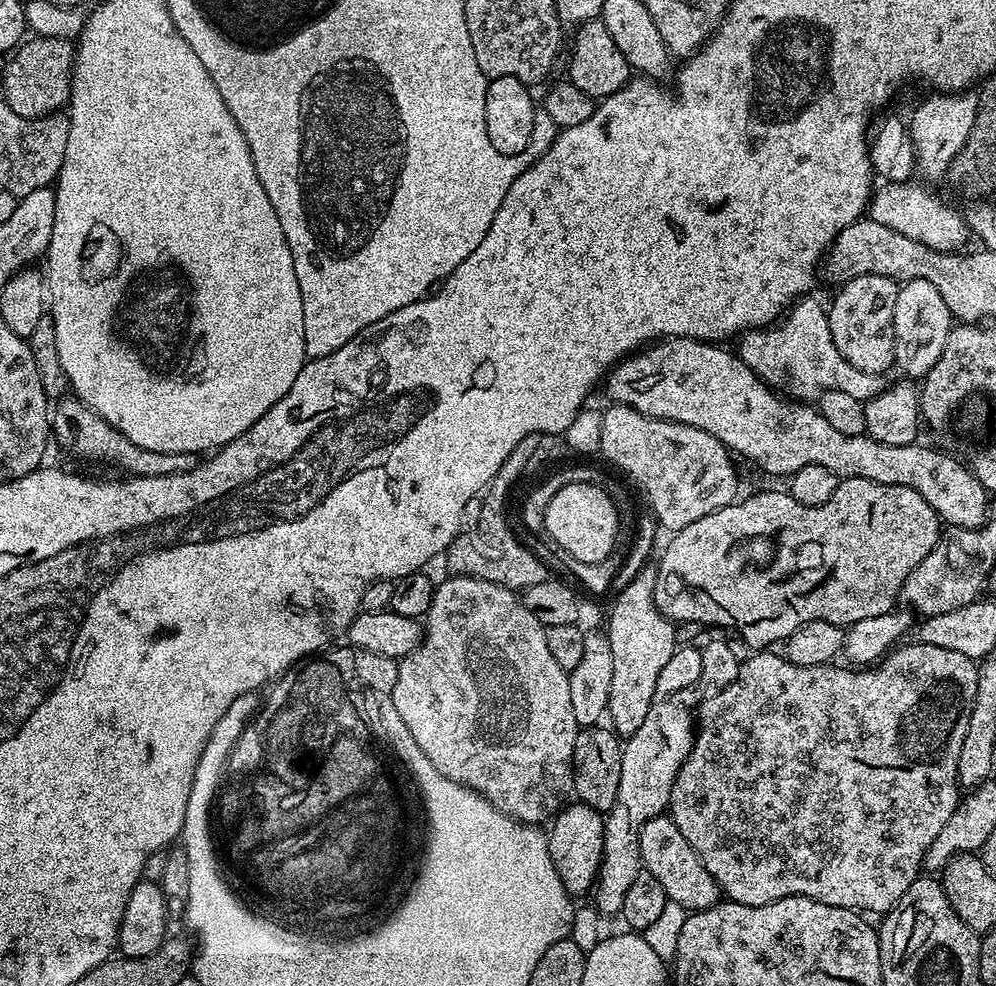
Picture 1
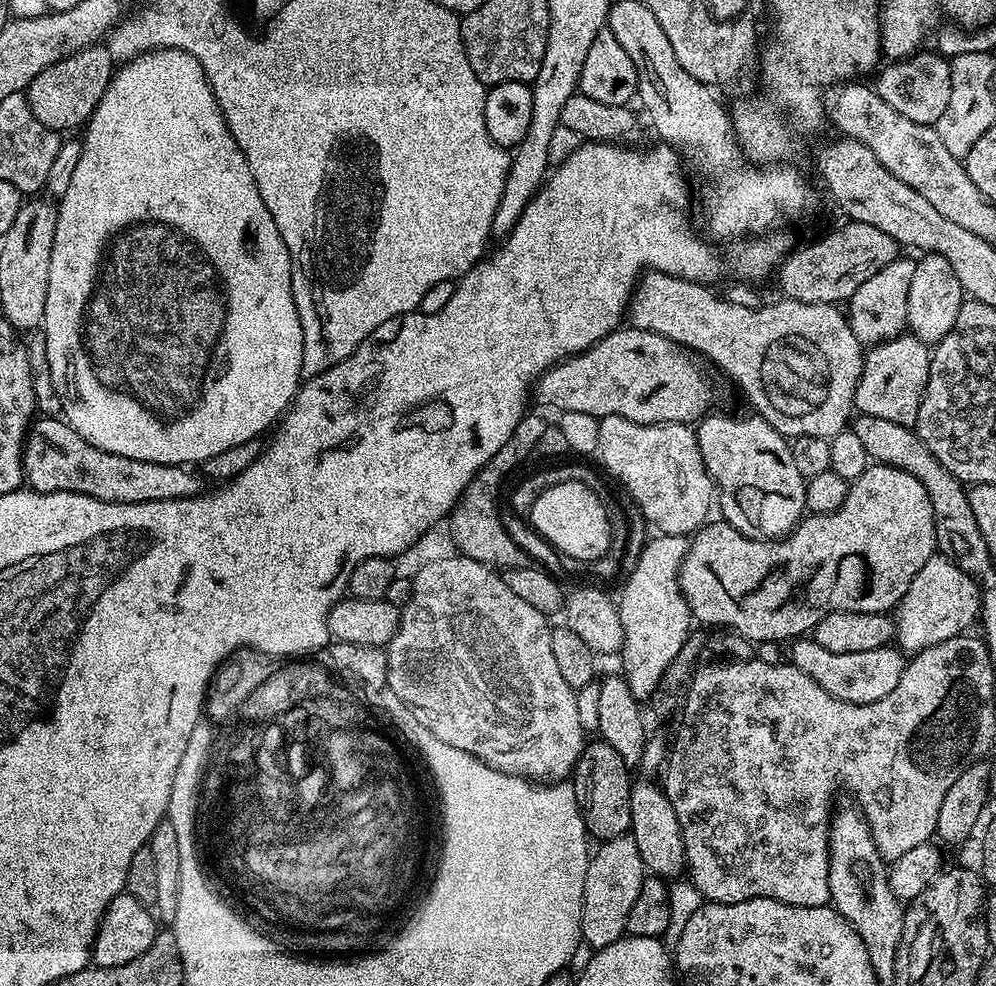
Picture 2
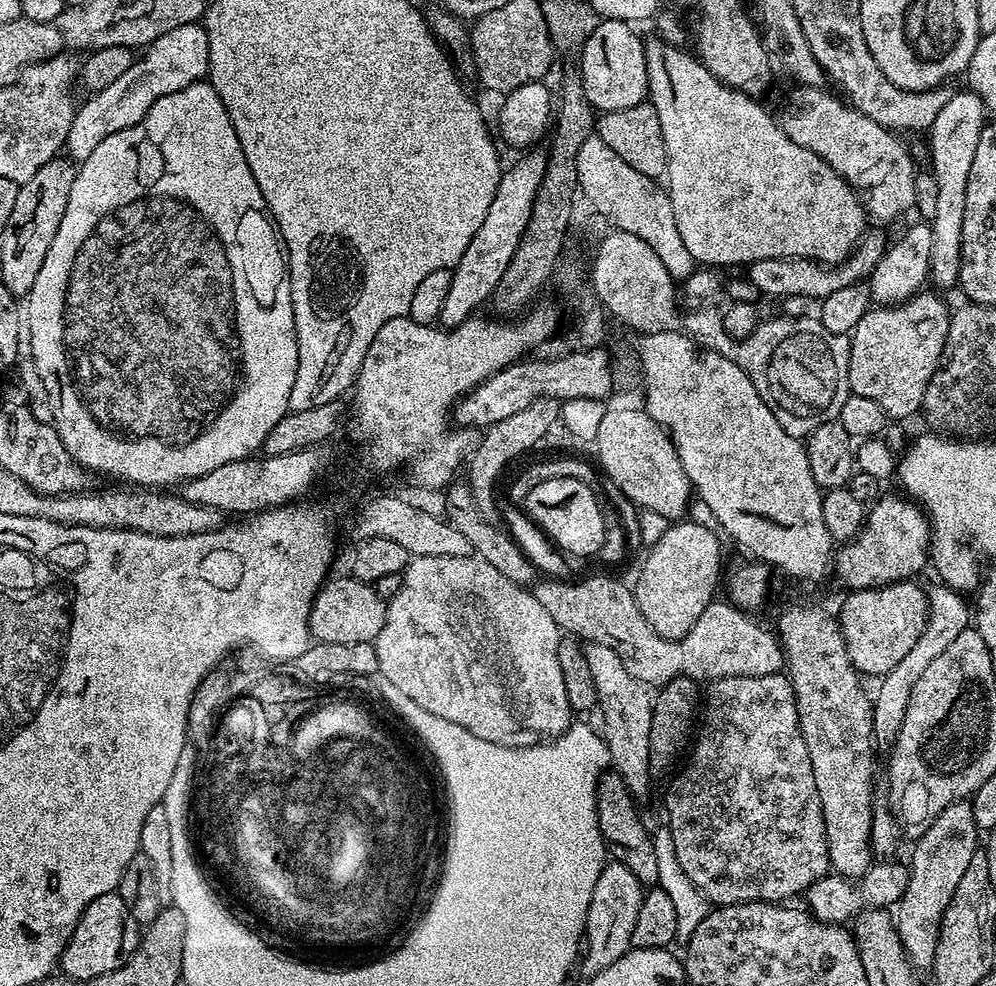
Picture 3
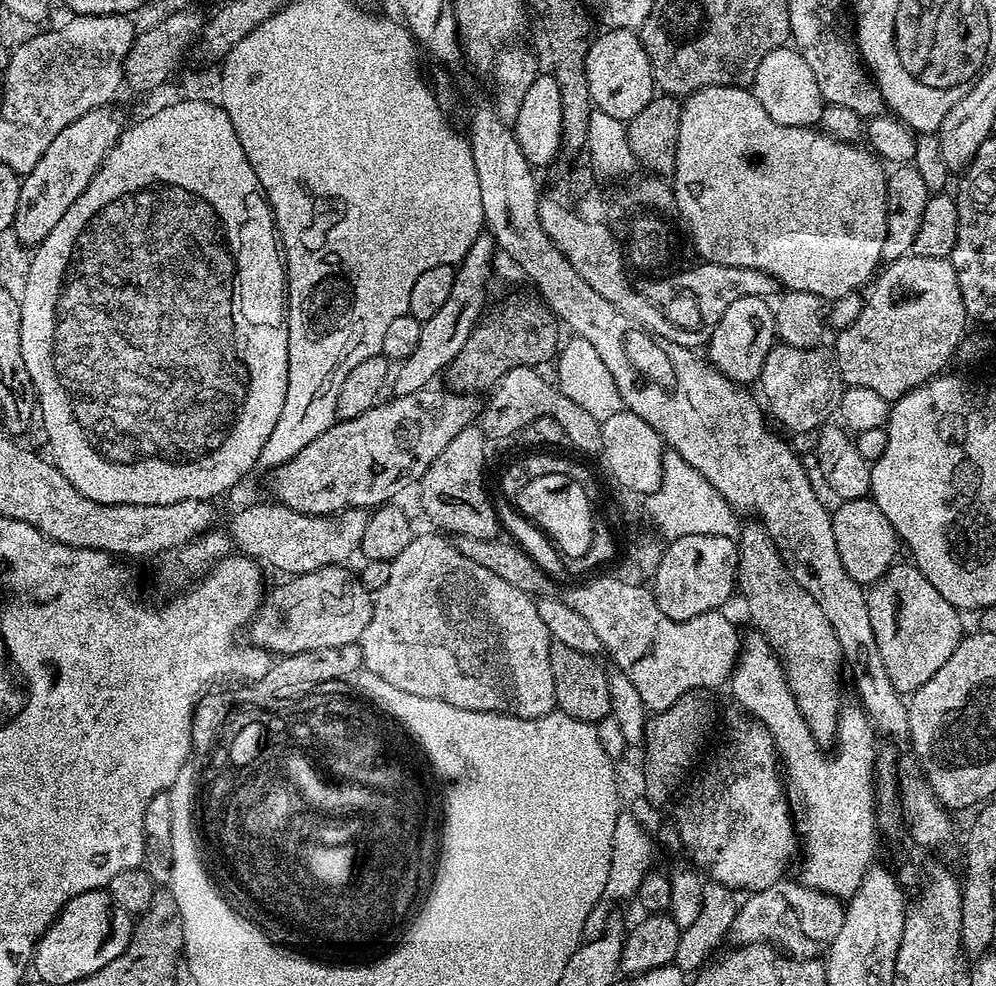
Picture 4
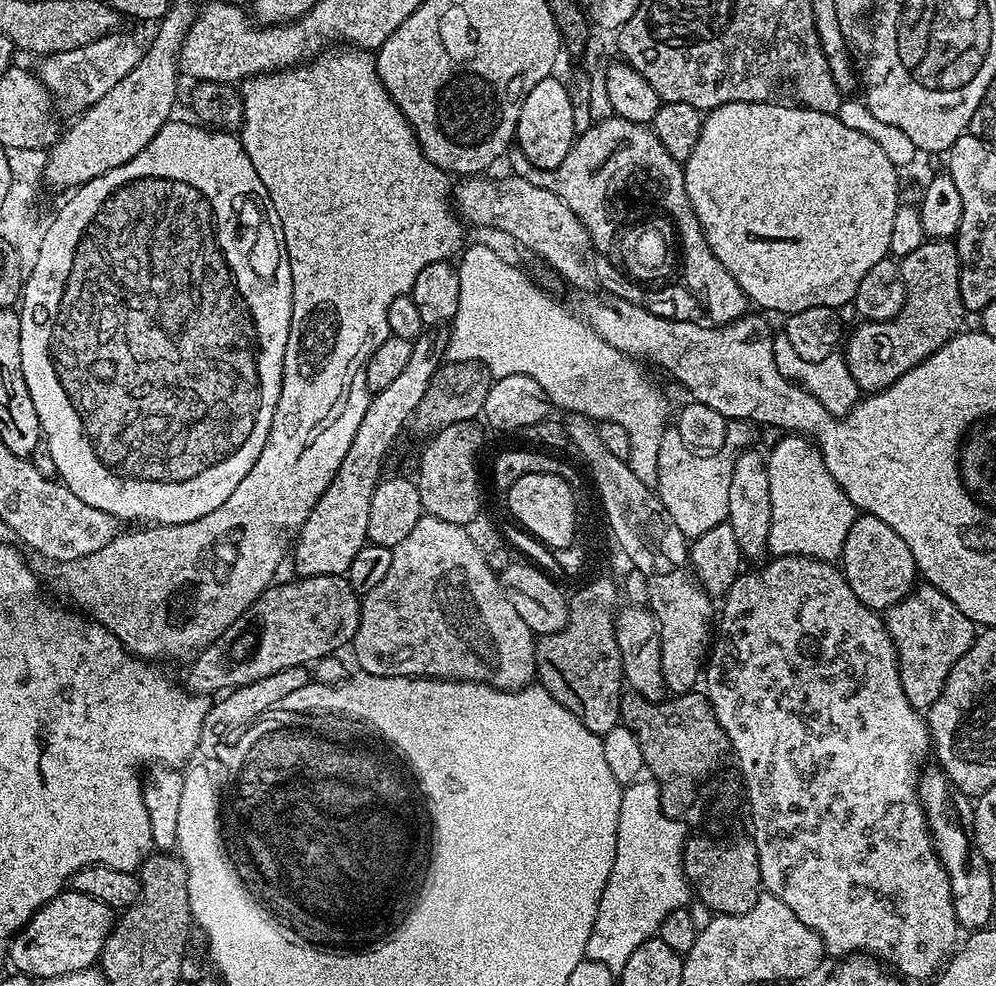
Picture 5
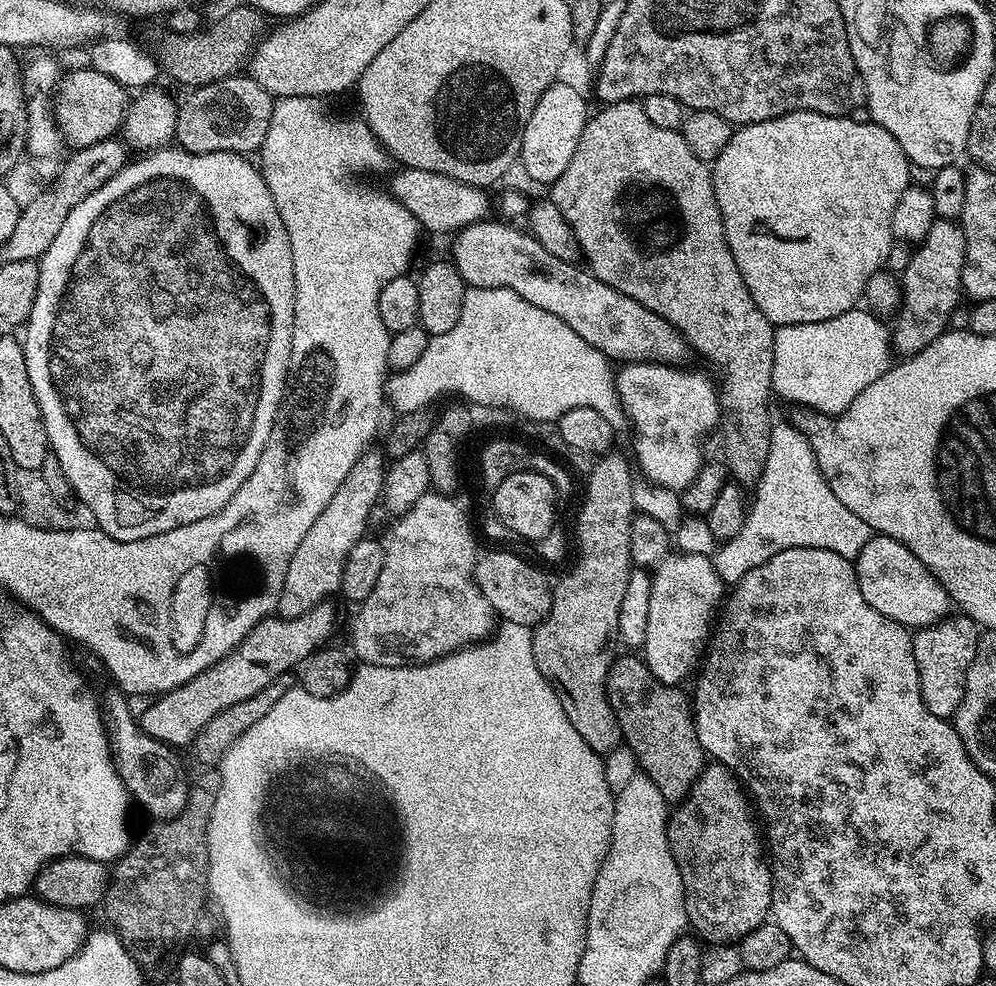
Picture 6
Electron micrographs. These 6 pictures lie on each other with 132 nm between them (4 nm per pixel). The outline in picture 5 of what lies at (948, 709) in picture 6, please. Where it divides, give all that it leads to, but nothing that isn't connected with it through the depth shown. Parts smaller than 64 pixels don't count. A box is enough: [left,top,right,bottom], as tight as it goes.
[882,582,978,710]

